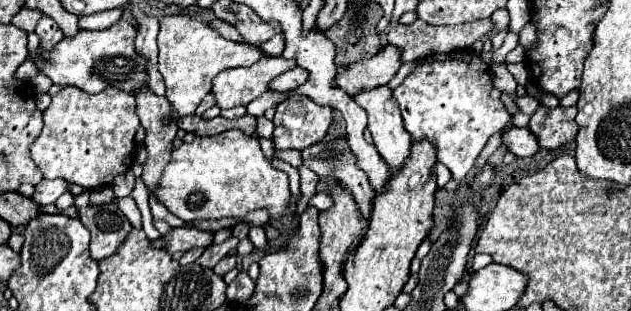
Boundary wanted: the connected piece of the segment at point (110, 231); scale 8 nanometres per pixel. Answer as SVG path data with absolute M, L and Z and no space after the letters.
M88 192L76 196L74 206L78 208L80 222L90 230L90 256L94 260L108 258L124 244L124 238L132 232L130 220L118 210L116 202L104 206L92 206Z

